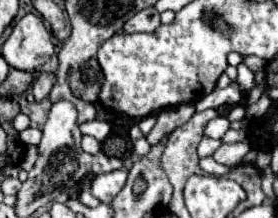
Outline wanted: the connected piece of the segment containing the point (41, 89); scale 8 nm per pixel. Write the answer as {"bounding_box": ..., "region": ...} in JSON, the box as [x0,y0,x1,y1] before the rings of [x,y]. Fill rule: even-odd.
{"bounding_box":[33,73,55,103],"region":[[[39,73],[37,81],[33,83],[33,95],[35,95],[35,101],[37,101],[37,103],[43,101],[43,99],[49,95],[53,83],[55,83],[55,77],[53,77],[51,73]]]}

